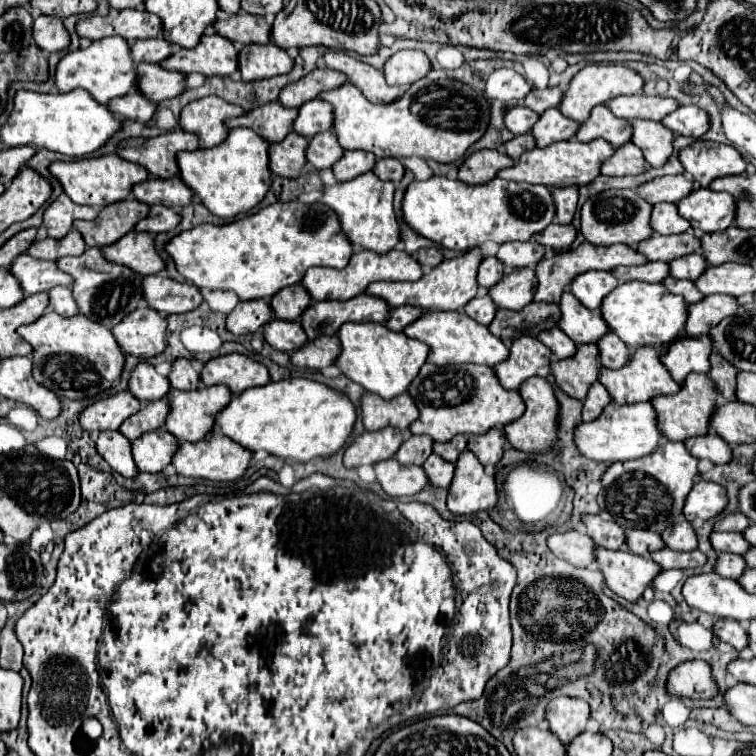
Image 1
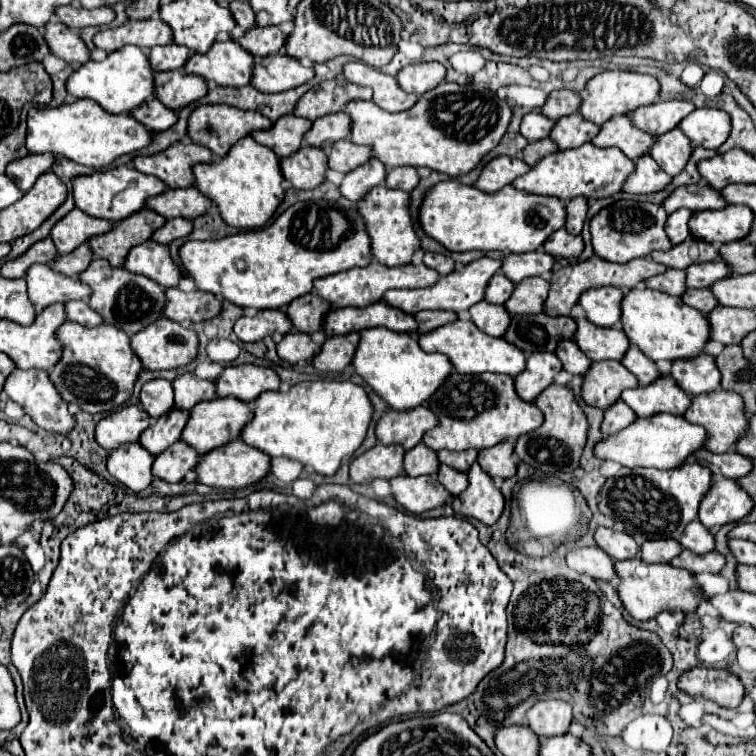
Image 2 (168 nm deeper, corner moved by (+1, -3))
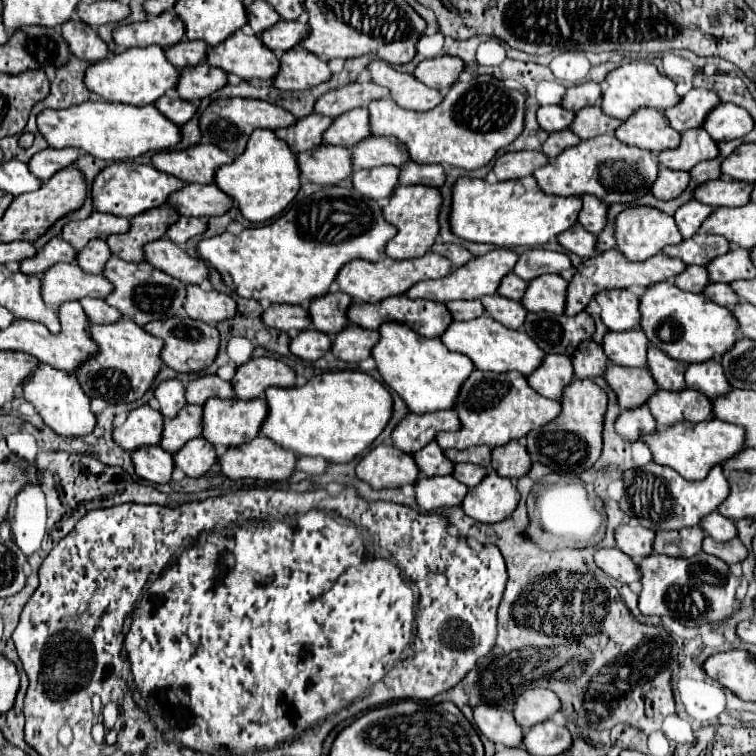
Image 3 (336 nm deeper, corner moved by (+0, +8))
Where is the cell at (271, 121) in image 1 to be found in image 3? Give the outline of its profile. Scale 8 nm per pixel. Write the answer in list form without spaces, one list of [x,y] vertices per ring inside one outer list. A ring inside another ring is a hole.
[[[314,113],[310,117],[298,119],[294,125],[290,125],[290,129],[278,129],[276,135],[284,139],[294,153],[304,153],[322,145],[322,135],[330,125],[332,117]]]

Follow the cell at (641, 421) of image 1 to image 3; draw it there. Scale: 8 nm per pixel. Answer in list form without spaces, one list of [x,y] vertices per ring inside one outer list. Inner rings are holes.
[[[714,419],[702,423],[682,423],[674,429],[656,431],[654,435],[644,437],[644,441],[652,449],[656,463],[676,469],[688,481],[702,481],[714,465],[722,465],[724,461],[746,449],[746,429]]]

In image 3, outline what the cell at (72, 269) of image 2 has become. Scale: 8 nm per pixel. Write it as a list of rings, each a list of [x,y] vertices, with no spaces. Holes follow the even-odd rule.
[[[104,239],[98,241],[90,241],[90,245],[86,245],[86,249],[82,249],[78,253],[78,267],[82,267],[86,273],[94,273],[94,275],[102,275],[106,261],[110,259],[112,251],[108,247],[108,243]]]

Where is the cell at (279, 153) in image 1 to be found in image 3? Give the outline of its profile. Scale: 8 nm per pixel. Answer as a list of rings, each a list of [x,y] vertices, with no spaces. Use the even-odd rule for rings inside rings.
[[[320,145],[310,153],[300,153],[298,163],[302,177],[316,185],[338,185],[354,173],[352,153],[334,145]]]

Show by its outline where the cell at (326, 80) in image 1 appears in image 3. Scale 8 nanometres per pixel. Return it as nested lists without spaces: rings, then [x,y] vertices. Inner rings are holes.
[[[350,83],[334,93],[326,93],[326,97],[320,97],[316,113],[336,119],[356,107],[366,107],[374,99],[386,99],[388,95],[390,91],[376,83]]]

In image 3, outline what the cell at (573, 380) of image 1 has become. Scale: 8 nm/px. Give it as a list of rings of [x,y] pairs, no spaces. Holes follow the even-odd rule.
[[[610,365],[610,369],[604,373],[604,379],[616,391],[622,409],[642,407],[658,391],[658,385],[648,369]]]

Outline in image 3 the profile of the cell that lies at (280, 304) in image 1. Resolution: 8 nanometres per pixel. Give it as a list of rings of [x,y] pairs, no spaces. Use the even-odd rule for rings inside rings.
[[[342,291],[330,293],[330,297],[322,297],[322,301],[310,301],[312,325],[328,335],[340,333],[348,325],[346,311],[350,303],[350,297]]]

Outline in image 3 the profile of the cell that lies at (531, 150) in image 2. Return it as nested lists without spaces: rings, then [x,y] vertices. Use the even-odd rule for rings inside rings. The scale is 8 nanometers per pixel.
[[[564,129],[564,131],[552,133],[546,139],[546,143],[542,145],[542,153],[546,153],[550,159],[554,159],[562,153],[562,149],[568,149],[568,147],[578,145],[578,143],[580,143],[580,137],[576,133],[572,133],[570,129]]]

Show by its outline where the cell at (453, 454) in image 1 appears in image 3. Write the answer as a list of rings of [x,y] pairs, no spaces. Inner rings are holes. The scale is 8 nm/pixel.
[[[480,445],[478,449],[448,449],[446,457],[454,463],[476,463],[482,467],[490,467],[490,459],[492,459],[492,449],[486,445]]]

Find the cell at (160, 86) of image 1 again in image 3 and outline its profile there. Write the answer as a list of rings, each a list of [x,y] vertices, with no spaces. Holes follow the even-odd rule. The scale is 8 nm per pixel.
[[[202,61],[202,65],[196,65],[194,69],[182,69],[182,79],[178,79],[176,91],[186,101],[200,101],[226,85],[228,73],[218,67],[210,67],[206,61]]]

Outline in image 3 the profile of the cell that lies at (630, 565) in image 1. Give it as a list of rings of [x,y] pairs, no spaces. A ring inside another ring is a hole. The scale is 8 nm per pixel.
[[[654,553],[640,563],[640,573],[640,611],[644,615],[672,617],[688,629],[698,629],[704,623],[720,625],[738,611],[736,589],[740,585],[740,577],[732,575],[730,565],[714,555],[698,553],[698,557],[680,559]]]

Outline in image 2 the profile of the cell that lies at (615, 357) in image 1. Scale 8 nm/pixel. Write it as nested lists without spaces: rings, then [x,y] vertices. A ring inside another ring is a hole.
[[[629,346],[629,350],[627,350],[627,352],[623,354],[623,358],[621,358],[621,364],[623,364],[629,372],[633,372],[633,374],[637,376],[637,380],[639,380],[641,386],[643,386],[643,384],[649,384],[649,380],[655,380],[655,378],[659,376],[659,370],[657,370],[655,362],[649,360],[639,348],[631,348],[631,346]]]

